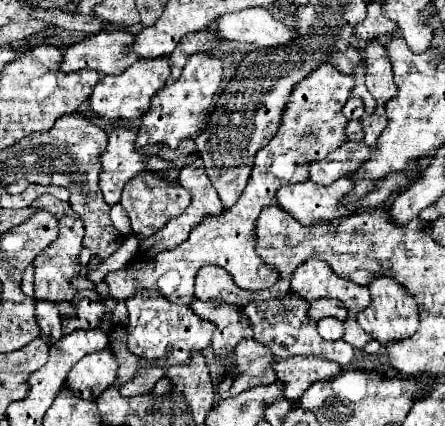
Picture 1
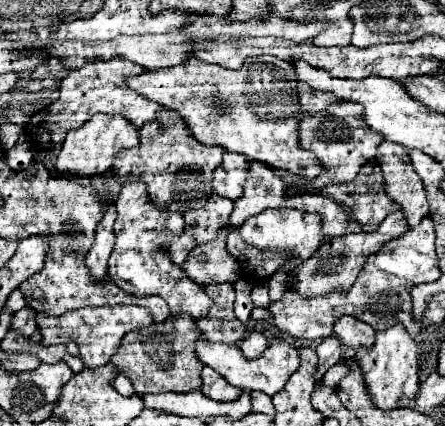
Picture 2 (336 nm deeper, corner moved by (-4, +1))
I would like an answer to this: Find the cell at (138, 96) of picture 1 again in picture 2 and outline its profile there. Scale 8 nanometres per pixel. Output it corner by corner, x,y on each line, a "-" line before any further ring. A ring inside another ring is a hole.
94,114
94,118
90,118
82,128
68,132
62,150
56,158
56,172
68,176
80,176
80,178
106,174
108,168
112,168
116,152
120,152
122,148
134,148
138,144
140,144
138,130
128,120
124,120
118,114
116,116

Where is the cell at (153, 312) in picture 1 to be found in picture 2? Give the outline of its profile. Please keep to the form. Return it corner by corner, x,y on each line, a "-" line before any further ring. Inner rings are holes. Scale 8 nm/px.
126,182
122,186
122,192
116,200
116,212
118,212
114,224
116,246
108,264
108,276
114,280
114,284
122,288
126,294
134,296
156,294
164,298
172,314
188,312
194,320
206,316
208,308
212,306
210,296
204,292
202,286
196,286
196,282
192,282
188,274
184,274
184,270
168,258
166,252
168,238
174,238
176,234
184,232
186,226
184,218
180,214
160,210
158,206
154,206
148,200
146,186
140,182

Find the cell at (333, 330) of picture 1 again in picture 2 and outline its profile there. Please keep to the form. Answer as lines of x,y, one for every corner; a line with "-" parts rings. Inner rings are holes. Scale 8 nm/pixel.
328,336
324,338
318,348
316,348
316,356
318,356
318,366
316,366
316,382
320,382
324,378
324,374
342,360
342,354
340,354
340,340
336,336

